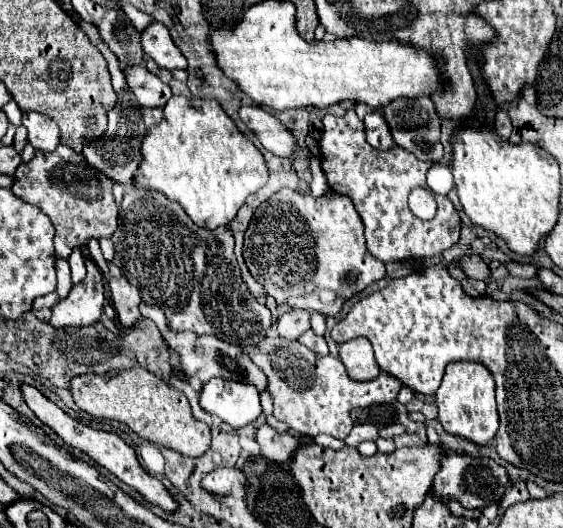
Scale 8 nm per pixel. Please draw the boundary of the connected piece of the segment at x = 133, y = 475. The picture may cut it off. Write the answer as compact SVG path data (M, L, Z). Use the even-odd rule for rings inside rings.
M23 384L23 386L21 386L21 394L23 394L25 404L37 414L37 418L39 418L43 424L47 424L55 434L59 434L59 436L63 438L63 442L67 442L69 446L79 448L79 450L83 450L85 454L89 454L97 464L101 464L105 470L113 472L121 482L129 484L129 486L135 488L141 496L145 496L145 500L149 500L149 502L153 502L153 504L159 504L159 506L161 506L163 510L167 510L167 512L173 512L173 510L177 508L177 504L175 504L175 500L171 498L171 494L167 492L167 488L165 488L155 476L147 474L147 472L141 468L141 464L139 464L139 460L137 460L137 456L135 456L135 450L133 450L129 444L125 444L117 434L113 434L113 432L103 432L103 430L93 430L93 428L89 428L89 426L85 426L85 424L73 420L73 418L67 416L57 404L53 404L49 398L45 398L35 386Z

